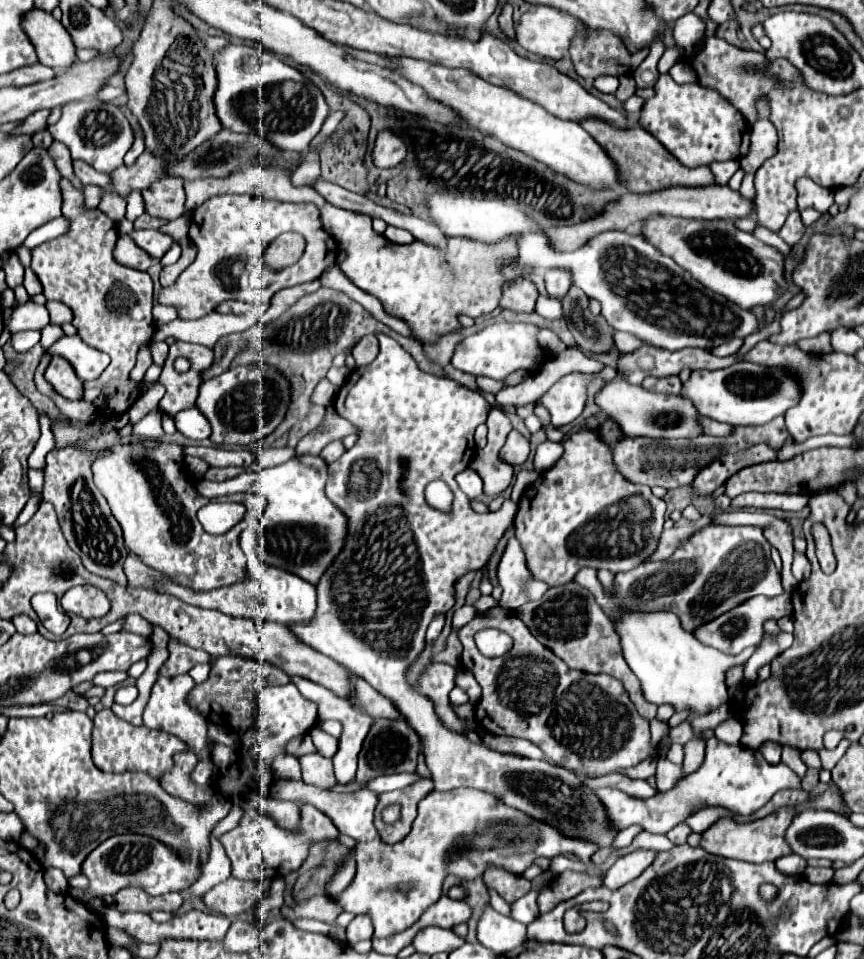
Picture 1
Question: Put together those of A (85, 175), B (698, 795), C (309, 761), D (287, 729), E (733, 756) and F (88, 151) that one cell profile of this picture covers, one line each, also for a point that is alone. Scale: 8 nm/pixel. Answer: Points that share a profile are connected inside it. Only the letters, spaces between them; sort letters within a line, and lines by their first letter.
A
B E
C
D
F

